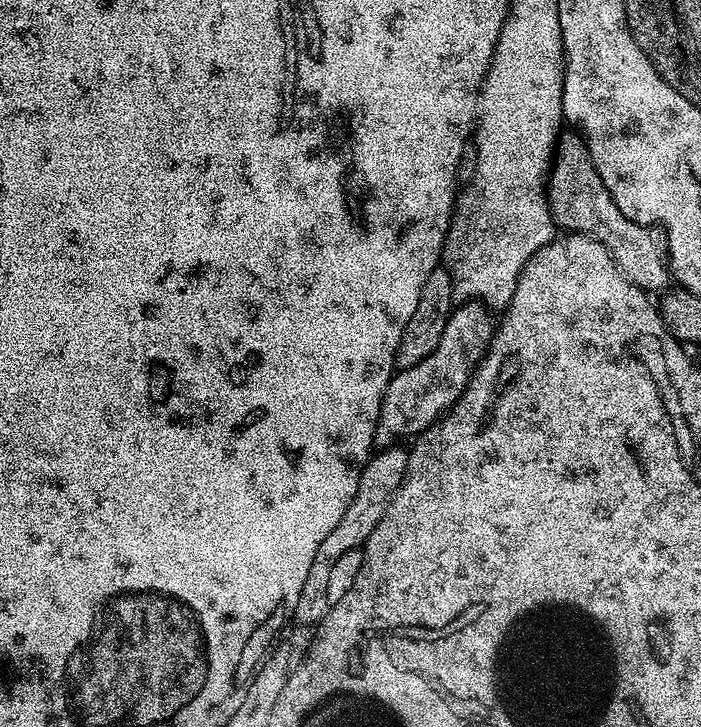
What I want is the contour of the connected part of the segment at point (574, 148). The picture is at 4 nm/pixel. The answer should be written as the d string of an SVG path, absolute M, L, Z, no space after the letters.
M564 135L559 137L546 181L546 199L557 229L602 242L602 246L606 246L606 250L619 266L620 273L631 284L643 288L649 294L663 293L669 287L670 265L667 251L662 247L661 241L659 244L652 237L651 227L626 218L626 214L618 210L579 135L572 140Z

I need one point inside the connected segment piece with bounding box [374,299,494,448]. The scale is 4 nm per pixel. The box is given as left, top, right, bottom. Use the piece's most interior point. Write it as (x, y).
(433, 387)

